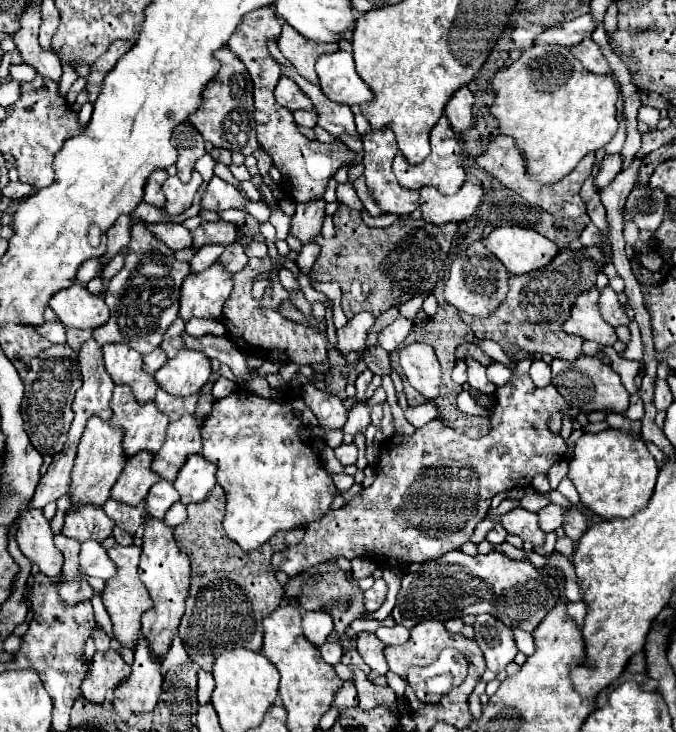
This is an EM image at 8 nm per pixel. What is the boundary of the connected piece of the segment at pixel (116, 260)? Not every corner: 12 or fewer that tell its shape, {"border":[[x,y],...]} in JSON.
{"border":[[122,253],[113,257],[103,270],[103,293],[110,279],[124,265]]}

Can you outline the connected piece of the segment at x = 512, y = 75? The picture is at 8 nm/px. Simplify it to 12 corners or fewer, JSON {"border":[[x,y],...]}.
{"border":[[536,44],[492,80],[536,180],[618,130],[620,88]]}

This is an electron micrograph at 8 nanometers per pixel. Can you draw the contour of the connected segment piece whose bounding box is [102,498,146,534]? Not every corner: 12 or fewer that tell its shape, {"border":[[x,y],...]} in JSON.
{"border":[[110,498],[104,512],[124,532],[134,534],[144,518],[144,504],[126,506]]}

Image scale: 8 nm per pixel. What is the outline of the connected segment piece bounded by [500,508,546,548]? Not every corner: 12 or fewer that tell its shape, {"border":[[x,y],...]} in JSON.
{"border":[[514,508],[500,518],[508,534],[516,534],[534,548],[542,546],[546,532],[538,514]]}

